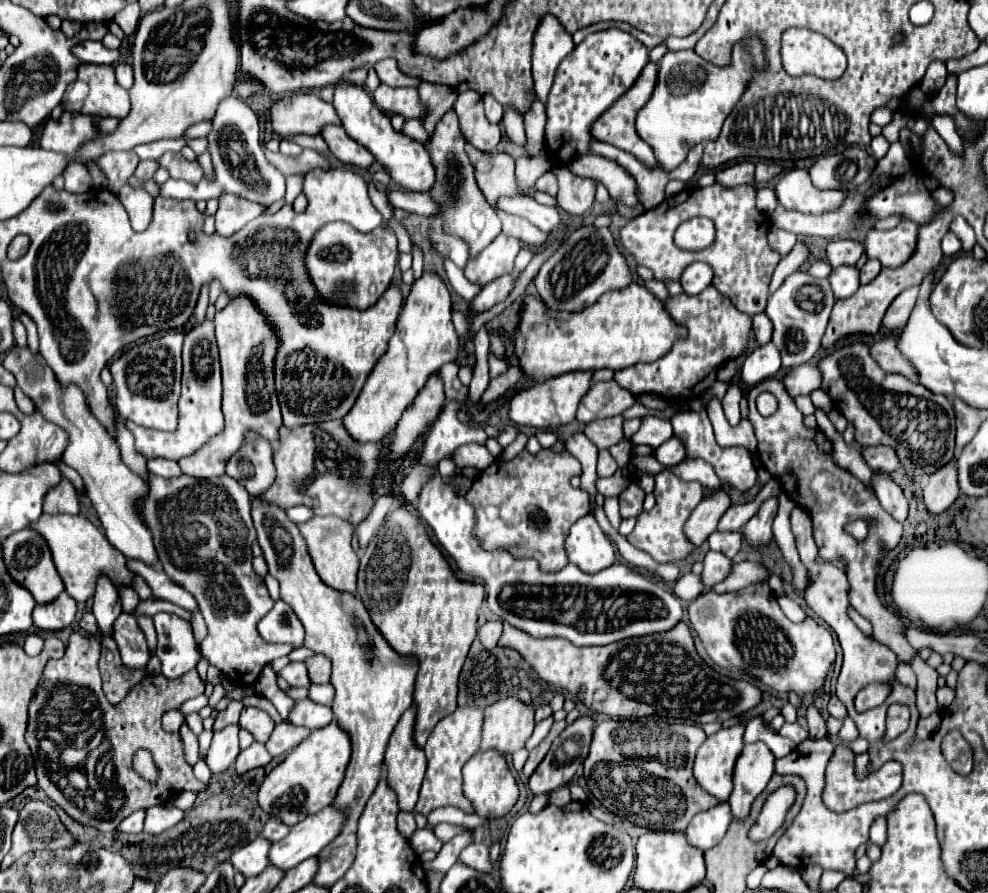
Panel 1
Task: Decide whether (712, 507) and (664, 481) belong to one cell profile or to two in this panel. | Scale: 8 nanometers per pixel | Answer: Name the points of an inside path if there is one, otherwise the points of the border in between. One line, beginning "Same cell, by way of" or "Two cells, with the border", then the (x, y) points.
Two cells, with the border (696, 548), (685, 536), (684, 525), (689, 519), (691, 512), (706, 496)

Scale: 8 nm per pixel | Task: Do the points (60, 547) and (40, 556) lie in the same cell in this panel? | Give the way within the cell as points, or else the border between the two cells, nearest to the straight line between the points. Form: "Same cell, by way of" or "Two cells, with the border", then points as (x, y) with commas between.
Two cells, with the border (28, 529), (38, 532), (45, 539), (52, 554), (53, 564), (55, 564), (61, 580), (63, 580), (64, 591)

